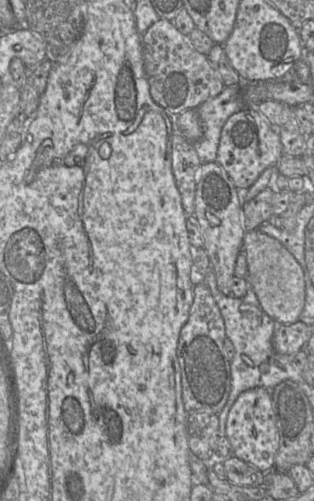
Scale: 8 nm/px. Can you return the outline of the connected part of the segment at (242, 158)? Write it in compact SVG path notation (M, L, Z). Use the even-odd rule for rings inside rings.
M247 106L232 114L221 130L216 162L225 169L238 189L250 188L269 167L283 156L279 126L272 126L255 106Z

